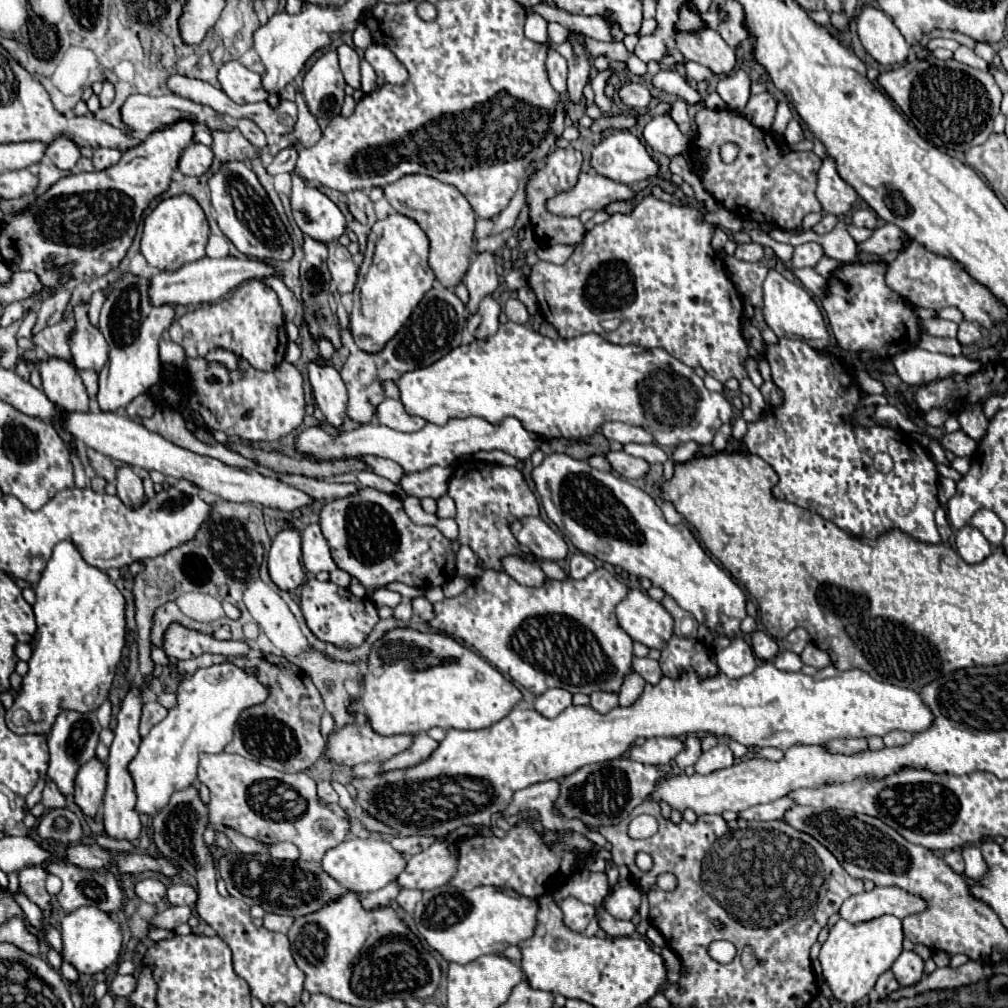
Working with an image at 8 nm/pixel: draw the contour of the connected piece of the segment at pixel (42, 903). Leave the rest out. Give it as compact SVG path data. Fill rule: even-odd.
M30 865L18 871L20 893L24 893L32 903L38 903L38 907L42 909L44 921L48 921L52 915L52 897L46 891L46 877L48 873L40 871L40 865Z

